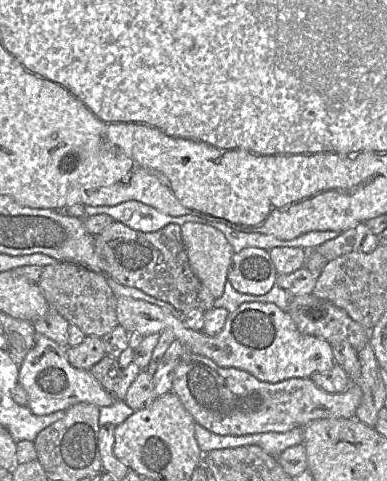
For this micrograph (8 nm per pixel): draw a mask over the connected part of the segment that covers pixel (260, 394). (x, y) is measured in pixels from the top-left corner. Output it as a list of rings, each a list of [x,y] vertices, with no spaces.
[[[187,352],[177,367],[173,379],[174,392],[195,422],[218,435],[241,436],[265,432],[284,433],[304,427],[318,419],[354,418],[362,399],[361,389],[354,384],[341,393],[331,394],[319,388],[310,378],[290,378],[269,383],[238,368],[218,366],[206,356]]]

